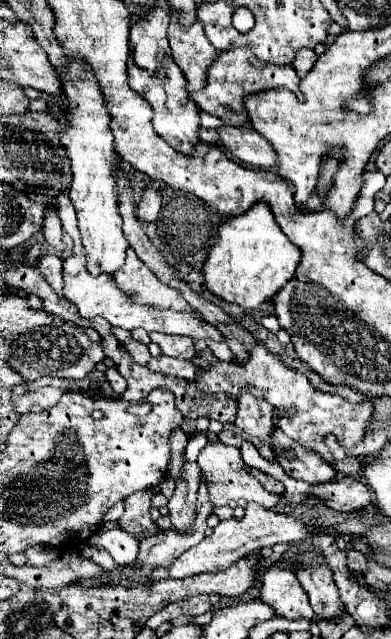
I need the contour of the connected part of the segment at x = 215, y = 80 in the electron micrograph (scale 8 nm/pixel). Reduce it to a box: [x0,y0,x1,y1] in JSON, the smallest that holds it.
[191,47,299,125]

